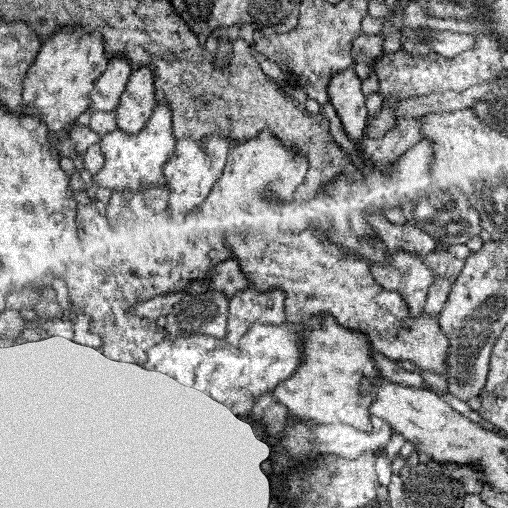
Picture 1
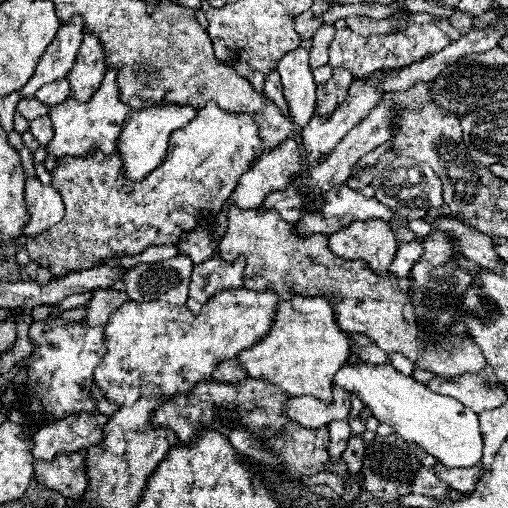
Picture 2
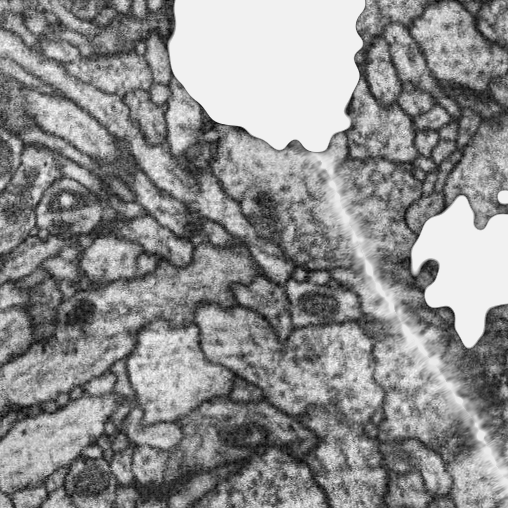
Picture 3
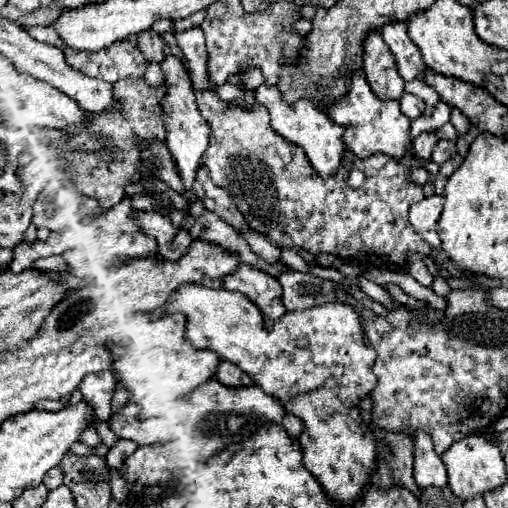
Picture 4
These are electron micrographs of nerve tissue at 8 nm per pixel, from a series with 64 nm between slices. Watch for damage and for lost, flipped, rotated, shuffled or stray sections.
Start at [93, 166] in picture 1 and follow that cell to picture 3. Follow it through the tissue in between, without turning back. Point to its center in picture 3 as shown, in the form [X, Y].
[426, 141]

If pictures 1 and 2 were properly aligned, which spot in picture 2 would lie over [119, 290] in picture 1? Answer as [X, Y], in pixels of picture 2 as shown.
[79, 258]

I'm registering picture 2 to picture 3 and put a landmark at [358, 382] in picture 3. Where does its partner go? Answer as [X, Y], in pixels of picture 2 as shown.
[121, 357]

